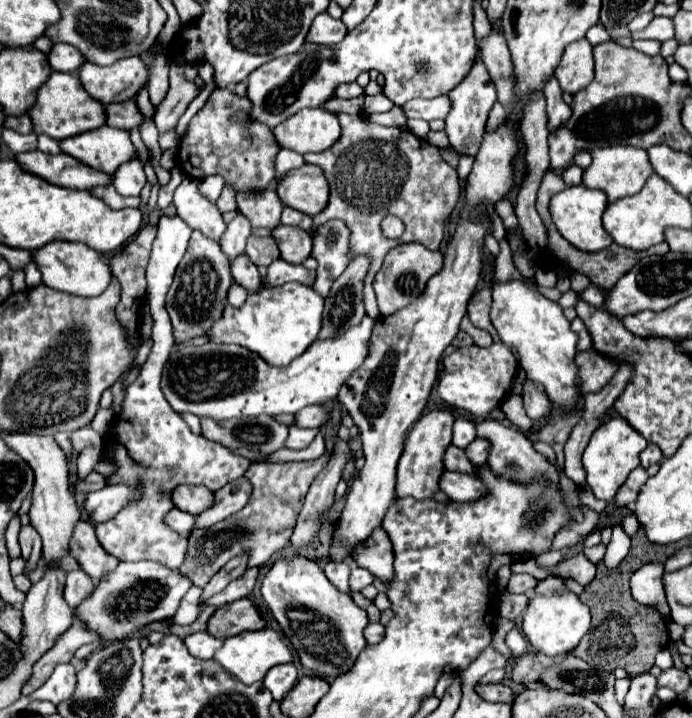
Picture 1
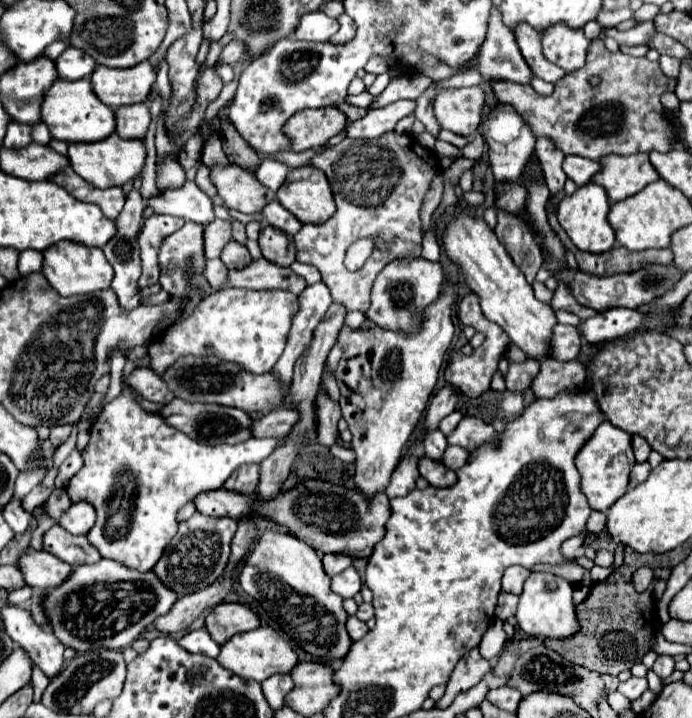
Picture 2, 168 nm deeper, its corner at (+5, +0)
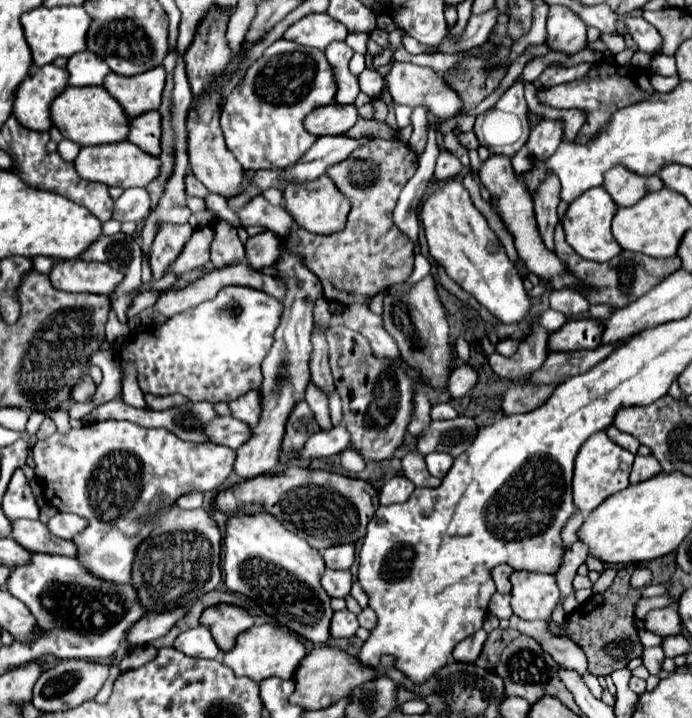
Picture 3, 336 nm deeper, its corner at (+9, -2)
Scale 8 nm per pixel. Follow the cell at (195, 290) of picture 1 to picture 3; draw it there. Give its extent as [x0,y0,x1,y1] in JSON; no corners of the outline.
[149,224,193,280]

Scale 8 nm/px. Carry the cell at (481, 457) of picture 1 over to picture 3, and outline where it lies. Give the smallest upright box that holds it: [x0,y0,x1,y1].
[425,452,453,478]

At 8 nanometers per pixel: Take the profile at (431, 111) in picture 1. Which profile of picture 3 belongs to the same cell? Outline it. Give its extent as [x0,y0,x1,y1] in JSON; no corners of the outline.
[285,134,371,184]

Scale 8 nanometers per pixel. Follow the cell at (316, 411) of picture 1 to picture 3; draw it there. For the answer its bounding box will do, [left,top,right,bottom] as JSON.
[207,416,253,448]

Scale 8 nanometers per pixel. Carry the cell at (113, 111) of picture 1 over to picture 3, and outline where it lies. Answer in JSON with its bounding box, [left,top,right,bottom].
[127,110,161,156]

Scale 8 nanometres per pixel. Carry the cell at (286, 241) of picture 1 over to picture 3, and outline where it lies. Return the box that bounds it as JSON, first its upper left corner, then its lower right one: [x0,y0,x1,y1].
[245,232,283,270]

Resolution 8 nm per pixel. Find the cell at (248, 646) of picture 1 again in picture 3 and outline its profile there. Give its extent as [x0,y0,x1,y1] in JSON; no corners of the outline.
[223,624,305,682]

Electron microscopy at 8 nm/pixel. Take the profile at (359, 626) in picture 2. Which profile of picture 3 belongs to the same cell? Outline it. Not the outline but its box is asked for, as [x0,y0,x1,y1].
[331,610,359,638]

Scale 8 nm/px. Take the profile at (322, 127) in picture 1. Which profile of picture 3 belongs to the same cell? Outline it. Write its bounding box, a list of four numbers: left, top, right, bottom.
[305,104,357,136]

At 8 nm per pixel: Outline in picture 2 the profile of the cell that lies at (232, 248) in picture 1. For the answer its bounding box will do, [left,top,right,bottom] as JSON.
[205,220,231,258]

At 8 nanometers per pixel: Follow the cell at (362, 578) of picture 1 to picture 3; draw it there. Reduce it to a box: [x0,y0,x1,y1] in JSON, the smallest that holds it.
[321,570,351,598]

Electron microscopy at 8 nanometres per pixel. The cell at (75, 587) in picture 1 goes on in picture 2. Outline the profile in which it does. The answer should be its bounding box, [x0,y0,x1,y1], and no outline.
[17,546,73,590]

